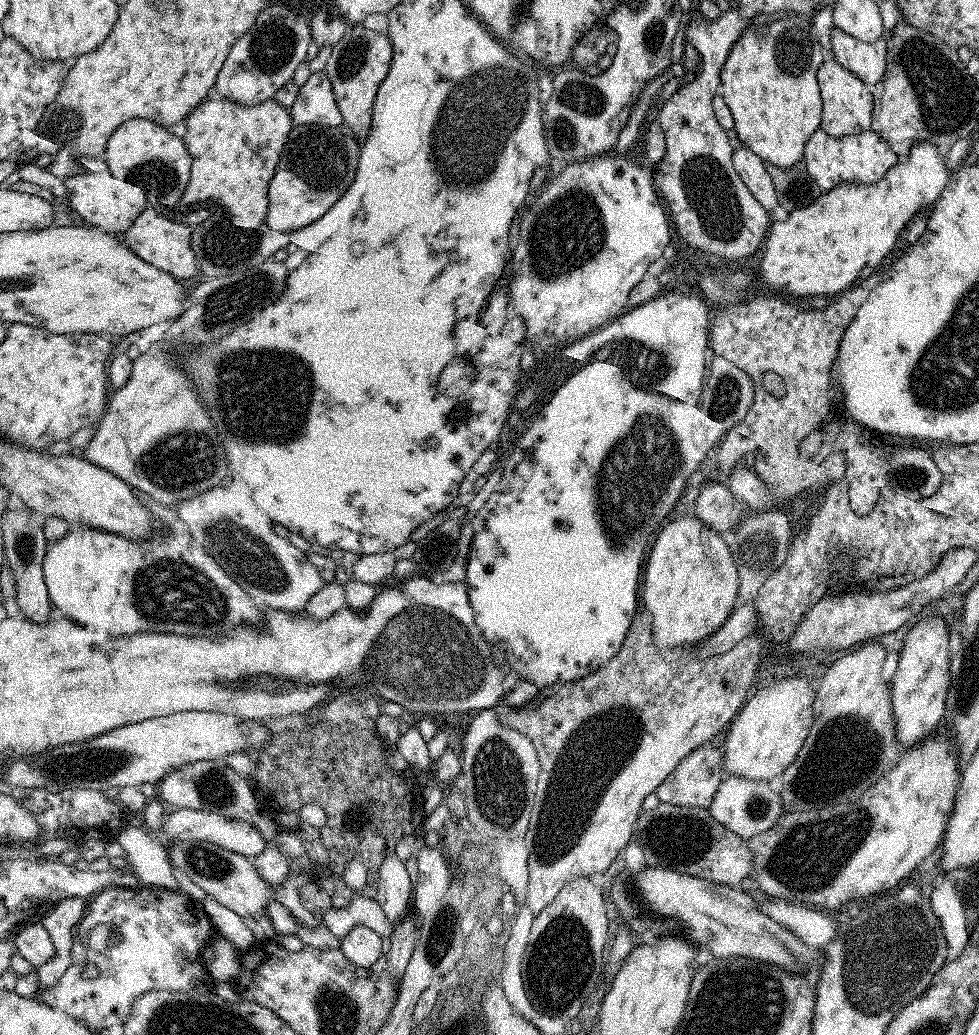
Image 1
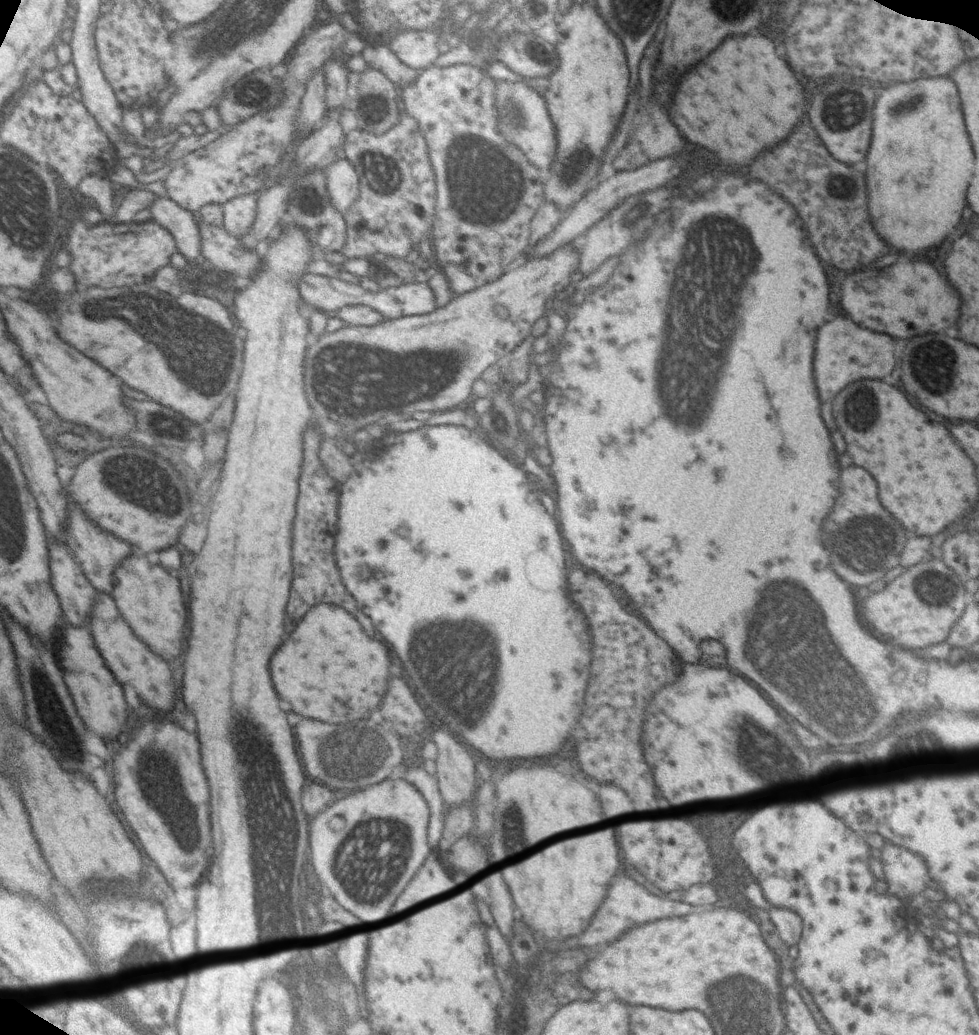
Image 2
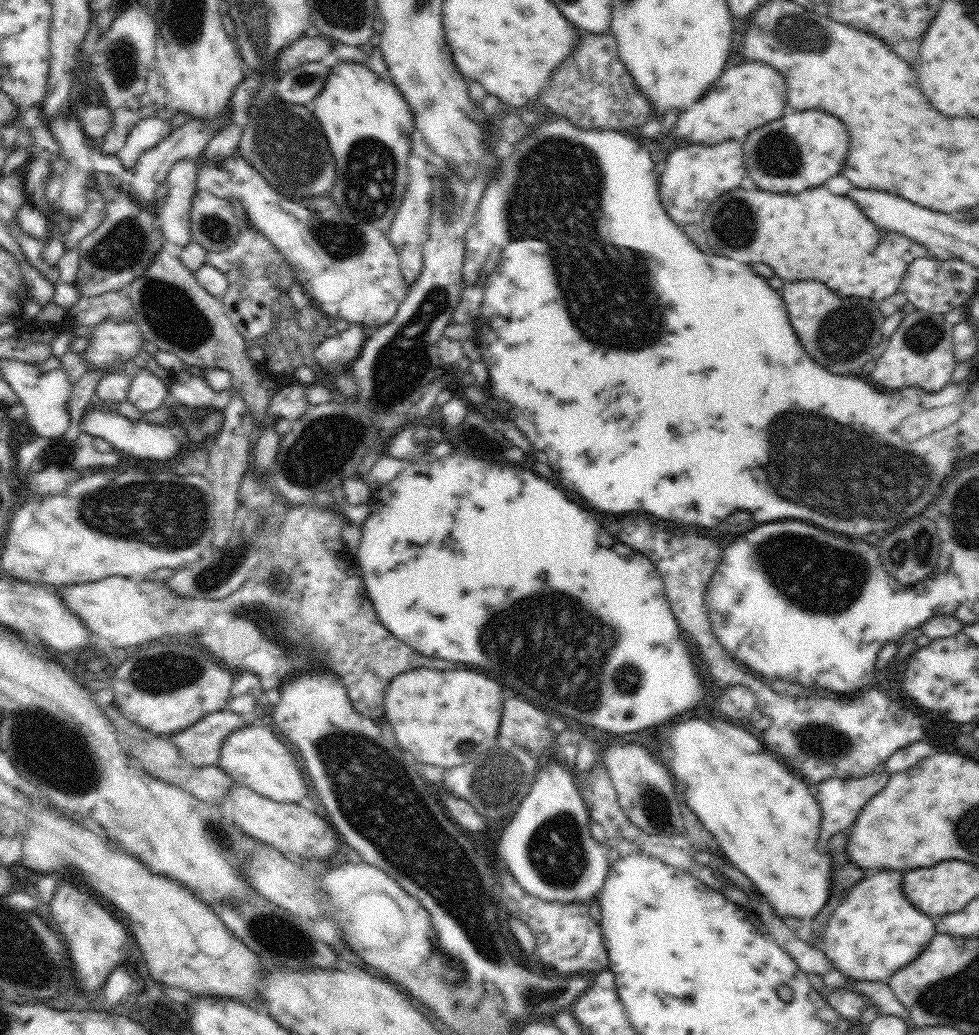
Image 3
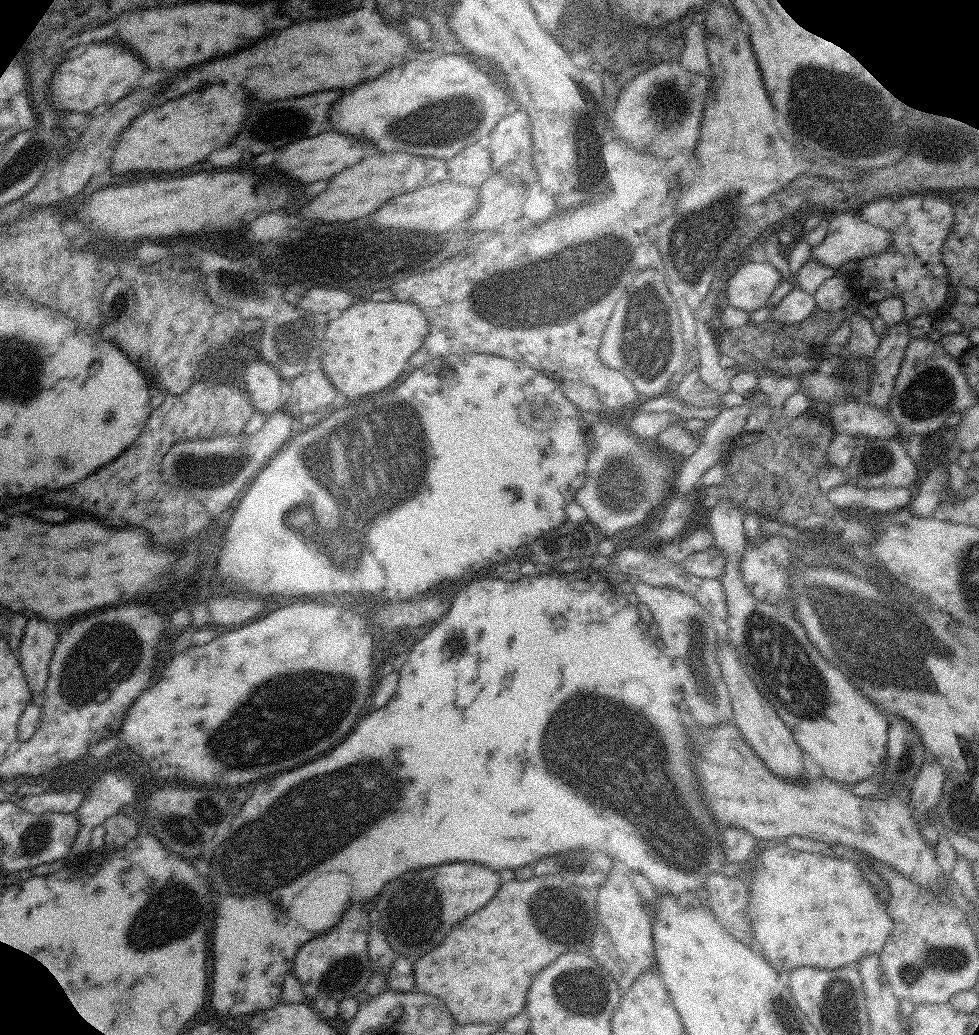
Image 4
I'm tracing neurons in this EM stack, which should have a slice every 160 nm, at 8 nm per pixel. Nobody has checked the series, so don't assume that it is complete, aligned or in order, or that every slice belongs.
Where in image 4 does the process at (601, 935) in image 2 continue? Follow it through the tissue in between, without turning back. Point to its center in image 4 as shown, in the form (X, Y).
(37, 649)

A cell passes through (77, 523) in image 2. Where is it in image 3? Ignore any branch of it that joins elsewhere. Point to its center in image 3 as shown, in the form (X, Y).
(200, 742)

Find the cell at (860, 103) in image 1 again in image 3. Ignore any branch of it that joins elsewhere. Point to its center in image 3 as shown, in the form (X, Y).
(945, 887)

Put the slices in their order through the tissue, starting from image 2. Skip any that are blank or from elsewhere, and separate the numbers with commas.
2, 3, 4, 1

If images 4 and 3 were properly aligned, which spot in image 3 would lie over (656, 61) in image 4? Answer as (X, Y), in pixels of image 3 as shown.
(48, 661)

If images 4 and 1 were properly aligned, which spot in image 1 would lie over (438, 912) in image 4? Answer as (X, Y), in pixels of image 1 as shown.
(302, 176)

